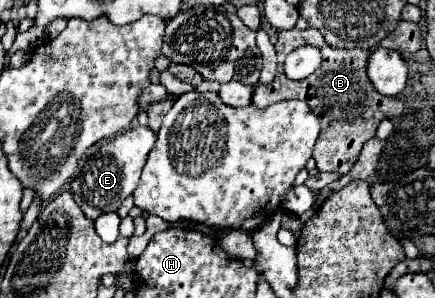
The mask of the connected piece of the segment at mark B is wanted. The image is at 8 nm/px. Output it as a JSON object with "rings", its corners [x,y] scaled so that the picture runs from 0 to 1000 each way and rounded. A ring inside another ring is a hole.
{"rings":[[[710,91],[701,104],[692,104],[692,97],[641,104],[641,138],[637,138],[632,164],[637,164],[637,191],[641,191],[632,265],[618,285],[591,279],[582,299],[577,346],[586,359],[605,366],[605,359],[637,346],[637,339],[697,332],[710,352],[710,366],[733,393],[733,413],[738,413],[738,446],[733,446],[733,466],[720,493],[720,534],[729,547],[729,567],[733,574],[770,574],[779,587],[793,587],[816,554],[834,487],[862,460],[871,413],[880,399],[917,393],[926,379],[926,339],[885,326],[885,319],[867,312],[867,299],[848,272],[834,272],[834,252],[844,245],[839,238],[844,198],[857,164],[811,164],[811,171],[761,164],[743,138],[738,111],[720,91]],[[706,144],[729,151],[738,164],[743,211],[706,265],[664,272],[651,245],[651,205],[660,191],[660,164],[683,164]]]}

